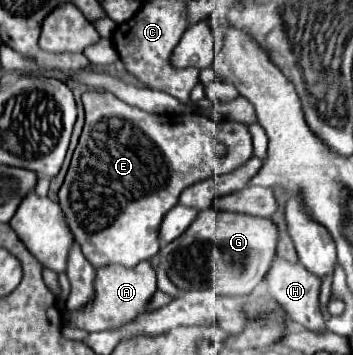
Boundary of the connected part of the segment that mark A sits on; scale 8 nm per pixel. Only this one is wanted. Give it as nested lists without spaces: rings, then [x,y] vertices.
[[[151,261],[139,263],[137,267],[109,265],[97,269],[97,283],[93,283],[93,287],[97,287],[97,295],[93,295],[93,303],[89,303],[85,311],[67,311],[67,323],[88,332],[116,329],[143,315],[157,291],[157,277],[153,275]]]

